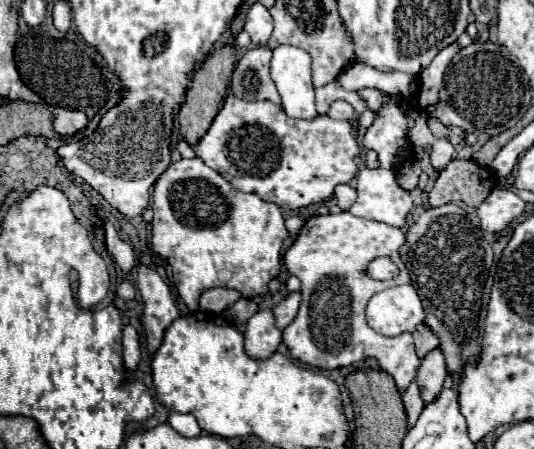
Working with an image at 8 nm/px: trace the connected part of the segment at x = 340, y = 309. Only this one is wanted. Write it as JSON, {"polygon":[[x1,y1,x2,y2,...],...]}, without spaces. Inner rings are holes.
{"polygon":[[348,211,338,215,318,215,306,221,298,239,284,255,290,275,296,275,302,281,302,311,298,311,298,317,282,333,282,343,288,347,290,357,304,365,328,371,376,357,380,367,394,377,398,391,404,393,408,389,420,367,420,359,414,353,412,335,404,333,400,337,384,337,368,327,364,317,366,303,372,295,376,295,376,291,410,283,406,267,398,255,402,243,402,229,372,219,354,217],[376,257,390,257,398,265,400,275,384,283,368,279,364,269]]}

